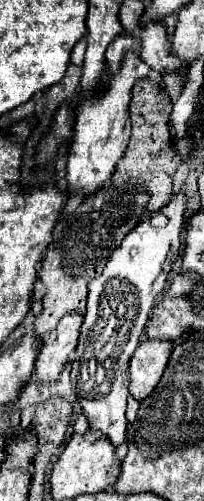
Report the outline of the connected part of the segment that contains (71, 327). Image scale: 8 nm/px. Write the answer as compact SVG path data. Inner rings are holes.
M73 312L71 316L63 316L57 328L49 332L47 340L43 340L43 346L35 360L35 378L41 384L51 384L59 378L69 354L77 346L81 322L83 318L77 312Z

